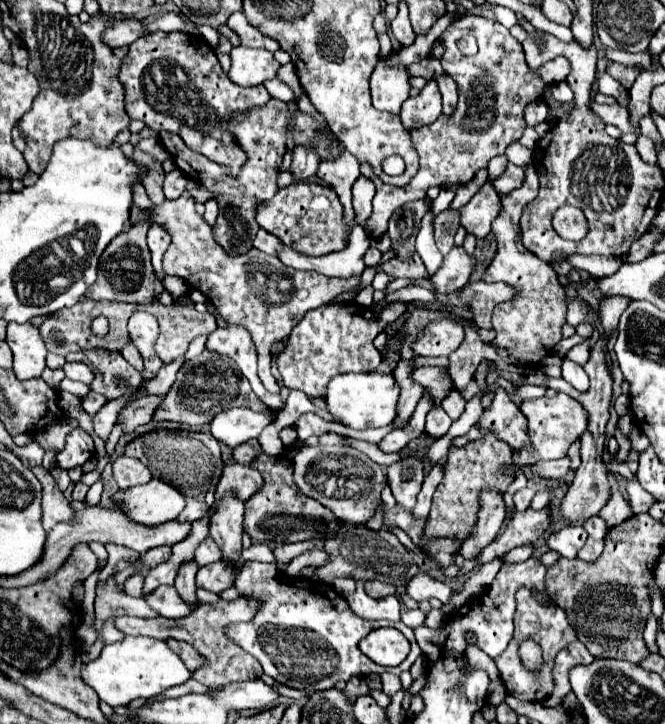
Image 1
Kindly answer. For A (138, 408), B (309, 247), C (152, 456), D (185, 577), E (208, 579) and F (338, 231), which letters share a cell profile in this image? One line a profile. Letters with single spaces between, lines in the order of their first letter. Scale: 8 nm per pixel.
A
B F
C
D
E

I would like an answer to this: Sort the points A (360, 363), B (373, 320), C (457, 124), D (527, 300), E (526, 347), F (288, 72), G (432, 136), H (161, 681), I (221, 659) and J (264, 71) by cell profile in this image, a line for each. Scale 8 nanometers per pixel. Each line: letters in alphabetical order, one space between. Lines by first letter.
A B
C G
D E
F
H
I
J

